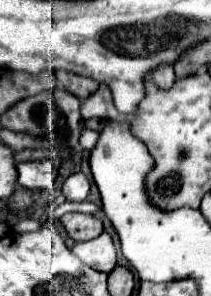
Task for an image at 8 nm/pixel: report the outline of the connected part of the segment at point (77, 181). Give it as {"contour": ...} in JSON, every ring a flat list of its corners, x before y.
{"contour":[[73,173,63,183,63,195,67,201,85,201,89,195,89,179,83,173]]}

